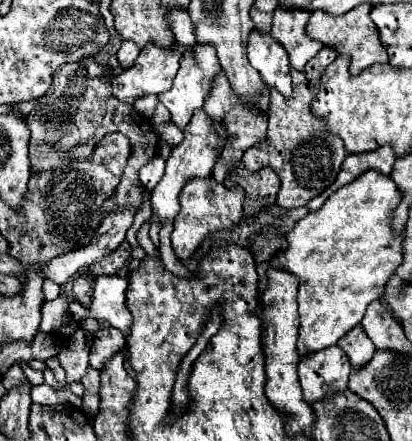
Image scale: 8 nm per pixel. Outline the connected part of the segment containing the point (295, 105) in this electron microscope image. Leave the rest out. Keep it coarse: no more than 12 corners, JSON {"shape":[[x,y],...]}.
{"shape":[[337,50],[305,64],[289,98],[269,88],[265,140],[245,168],[279,174],[277,204],[305,206],[347,156],[311,112]]}

